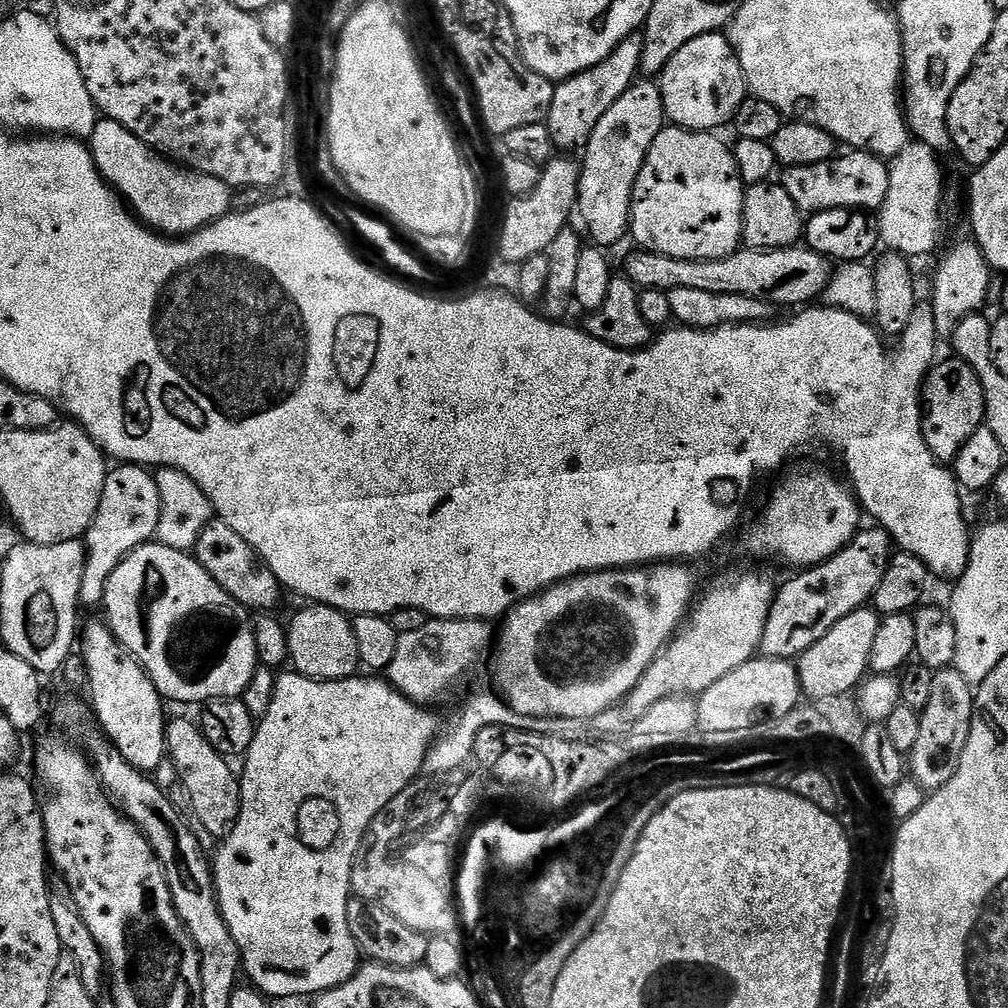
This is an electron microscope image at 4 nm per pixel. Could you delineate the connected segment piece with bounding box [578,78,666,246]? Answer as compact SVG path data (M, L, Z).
M648 78L630 85L626 94L622 94L622 98L618 98L618 102L614 102L614 106L606 110L606 114L602 114L598 126L594 126L594 134L590 134L588 143L582 149L584 160L582 159L580 164L580 198L578 201L578 216L584 219L584 224L588 227L589 234L592 235L593 245L616 244L623 236L629 235L634 182L642 170L644 159L654 138L658 138L658 134L665 126L666 117L660 85Z

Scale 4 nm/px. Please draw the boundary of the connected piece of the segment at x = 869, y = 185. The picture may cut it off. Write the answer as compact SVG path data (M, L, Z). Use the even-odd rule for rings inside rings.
M848 150L845 153L845 156L837 154L831 160L818 162L814 166L783 169L782 183L786 194L794 198L794 206L798 206L801 213L855 208L872 214L886 202L887 190L890 188L889 165L881 157L871 156L868 152Z

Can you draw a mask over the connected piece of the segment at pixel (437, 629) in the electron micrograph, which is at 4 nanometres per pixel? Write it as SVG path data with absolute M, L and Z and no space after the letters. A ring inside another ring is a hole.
M429 619L422 630L400 634L398 651L390 662L386 679L407 700L421 706L432 703L447 688L452 688L484 655L489 655L494 644L494 628L483 620L437 620Z

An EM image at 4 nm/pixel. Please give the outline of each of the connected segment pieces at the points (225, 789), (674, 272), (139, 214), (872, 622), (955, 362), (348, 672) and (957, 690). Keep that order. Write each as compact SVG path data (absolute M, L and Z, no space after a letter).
M180 716L177 720L169 719L166 724L166 756L176 767L176 776L180 779L180 784L184 787L184 792L188 795L188 800L192 803L192 812L196 815L196 820L212 836L223 838L228 836L234 830L238 822L240 813L240 777L237 769L232 769L227 759L220 755L214 746L204 737L204 732L195 719L187 720L186 717Z
M807 246L779 248L773 252L741 250L718 260L683 260L682 258L670 258L666 254L657 252L636 250L636 253L625 262L622 272L640 290L649 288L667 293L674 290L702 290L709 294L734 294L735 296L749 296L769 306L777 304L780 308L796 310L801 306L808 306L819 301L825 295L828 283L832 280L834 264L827 256L818 254Z
M107 118L97 119L90 137L90 147L102 178L120 195L120 199L128 205L141 224L145 224L147 228L160 233L161 236L169 238L188 236L200 228L205 228L207 224L213 224L215 220L221 220L233 207L234 192L226 182L210 174L193 172L192 169L169 160L167 156L161 156L155 148L146 146L146 142L130 134L130 130L126 130L126 126L118 122Z
M865 606L854 610L834 630L827 632L810 650L806 650L798 658L800 673L800 690L809 701L820 698L846 695L859 689L862 681L869 675L870 649L874 647L874 638L878 634L878 626L882 617L879 612Z
M959 358L941 359L924 377L922 389L922 423L930 454L941 462L955 461L958 450L984 424L984 395L978 374Z
M309 603L287 625L288 656L295 671L311 680L349 680L361 671L358 642L354 639L352 620L329 604Z
M956 667L942 668L935 673L933 686L931 687L930 700L920 712L922 730L918 733L918 742L914 742L914 750L906 760L906 768L911 779L915 780L925 793L937 792L958 770L958 762L962 762L962 750L966 750L966 742L970 738L970 726L974 711L974 688L962 678L962 674Z

